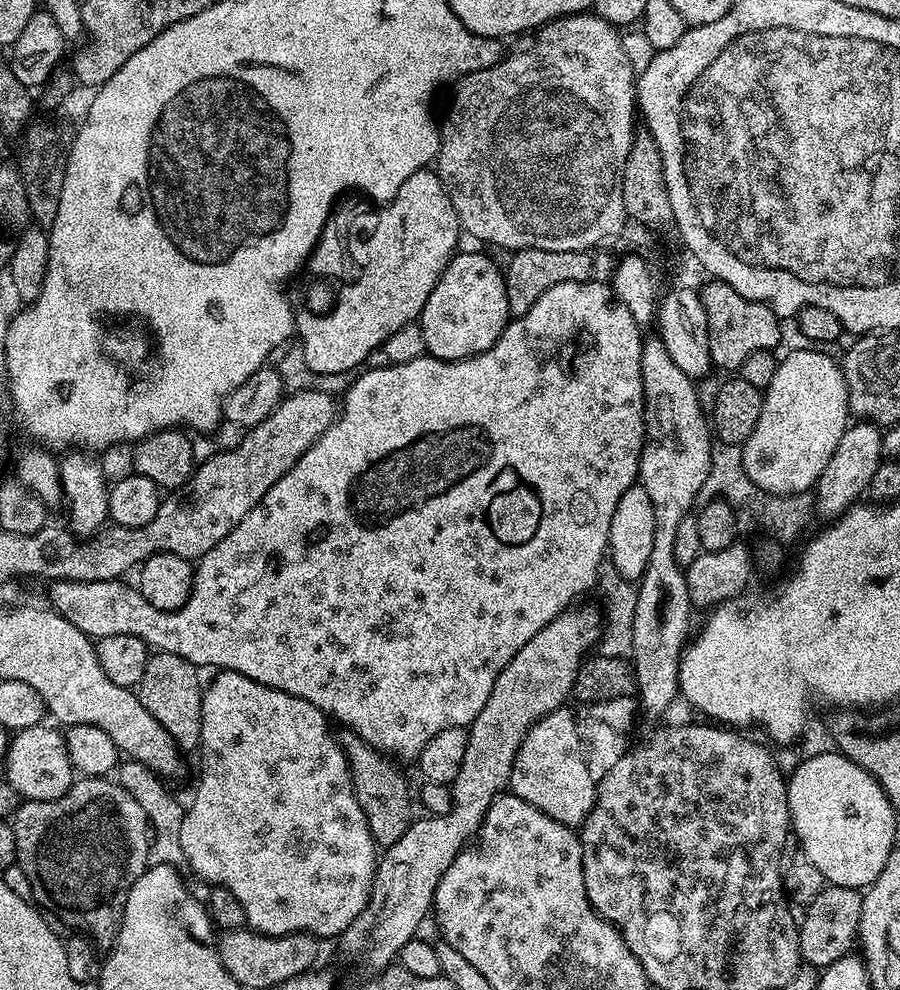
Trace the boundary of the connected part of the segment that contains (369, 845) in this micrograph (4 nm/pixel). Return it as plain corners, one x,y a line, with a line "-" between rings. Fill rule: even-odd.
220,670
212,681
207,681
201,698
201,738
198,747
200,754
200,781
196,784
196,793
192,796
192,805
187,805
182,818
180,831
181,857
188,859
188,864
208,884
217,884
225,888
240,903
244,911
247,927
263,936
285,936
291,932
306,932
317,938
332,936
339,938
343,932
362,914
366,902
372,893
372,879
378,863
378,845
370,834
370,826
358,806
358,798
352,793
352,772
348,760
340,749
340,741
328,729
329,717
297,696
262,686
237,672

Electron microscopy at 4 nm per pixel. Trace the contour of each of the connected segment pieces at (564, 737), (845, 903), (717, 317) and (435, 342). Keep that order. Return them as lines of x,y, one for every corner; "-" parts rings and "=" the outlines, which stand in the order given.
565,706
546,714
524,735
522,746
514,758
510,792
511,795
530,802
530,806
542,810
542,814
554,818
560,824
580,826
583,825
584,819
588,817
596,801
597,781
594,779
593,769
588,768
586,764
586,758
583,756
583,742
579,740
578,720
576,716
572,717
570,709
571,707
=
828,884
822,894
814,898
814,902
807,904
803,909
804,920
802,916
798,924
800,959
805,965
823,970
853,951
860,935
863,901
864,892
861,889
=
712,278
705,288
699,289
700,301
706,310
708,319
708,337
710,338
710,358
717,369
725,368
728,374
735,373
754,354
754,350
772,350
780,340
781,317
774,314
768,304
750,298
742,298
738,290
729,284
=
460,250
440,275
430,298
426,298
426,306
420,312
418,323
422,338
426,338
427,355
435,360
464,360
467,356
477,356
479,352
492,348
494,342
503,334
509,319
503,271
495,264
491,255
484,253
483,256
480,252

